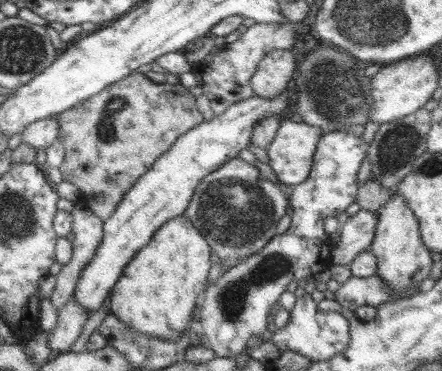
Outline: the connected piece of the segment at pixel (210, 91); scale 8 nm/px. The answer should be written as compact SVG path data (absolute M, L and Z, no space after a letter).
M292 21L287 24L255 23L249 26L237 41L213 47L199 65L192 67L192 72L202 94L209 98L214 114L223 114L231 104L251 98L254 92L250 80L260 60L273 49L292 50L297 38L305 30L301 23Z

